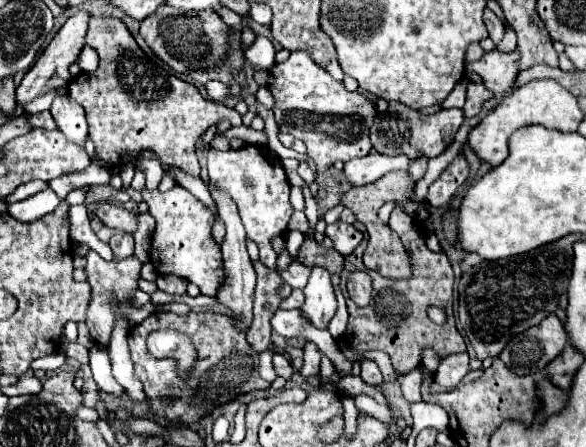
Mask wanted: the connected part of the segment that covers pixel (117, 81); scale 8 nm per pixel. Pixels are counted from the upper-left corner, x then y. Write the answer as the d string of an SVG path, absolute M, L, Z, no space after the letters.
M91 16L85 44L99 54L99 66L95 72L81 74L67 90L71 100L85 108L95 154L109 168L135 164L141 152L149 150L161 164L173 164L189 176L199 176L199 138L223 120L229 120L231 126L241 126L237 110L205 100L193 84L167 74L151 62L121 20Z

